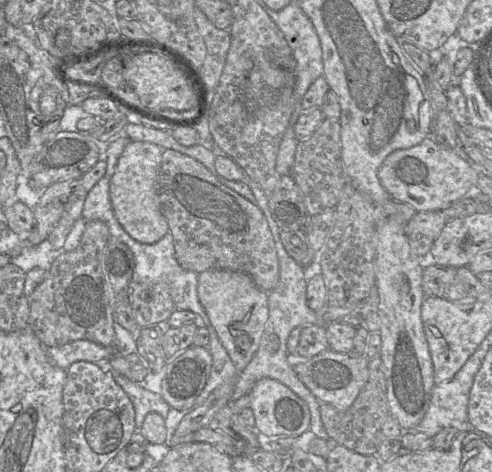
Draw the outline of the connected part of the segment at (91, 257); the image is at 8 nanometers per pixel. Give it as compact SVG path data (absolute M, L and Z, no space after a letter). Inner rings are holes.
M88 221L76 249L58 256L47 271L46 278L28 296L29 329L44 347L57 347L76 340L117 347L115 321L137 339L137 354L151 370L160 372L167 364L162 336L170 326L164 321L141 328L136 322L129 304L129 285L134 267L135 259L130 248L112 236L104 222Z

